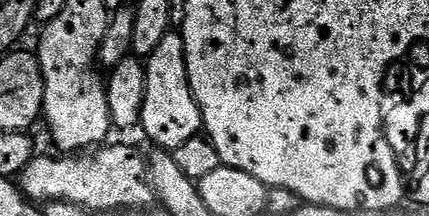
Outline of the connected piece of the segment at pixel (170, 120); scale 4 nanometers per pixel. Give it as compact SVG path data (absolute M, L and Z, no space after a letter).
M169 32L162 36L162 44L158 44L158 48L154 48L154 52L146 60L144 71L146 96L142 104L139 129L144 130L145 136L153 142L153 147L174 151L182 144L186 144L186 140L201 133L204 128L204 117L188 79L183 33Z

